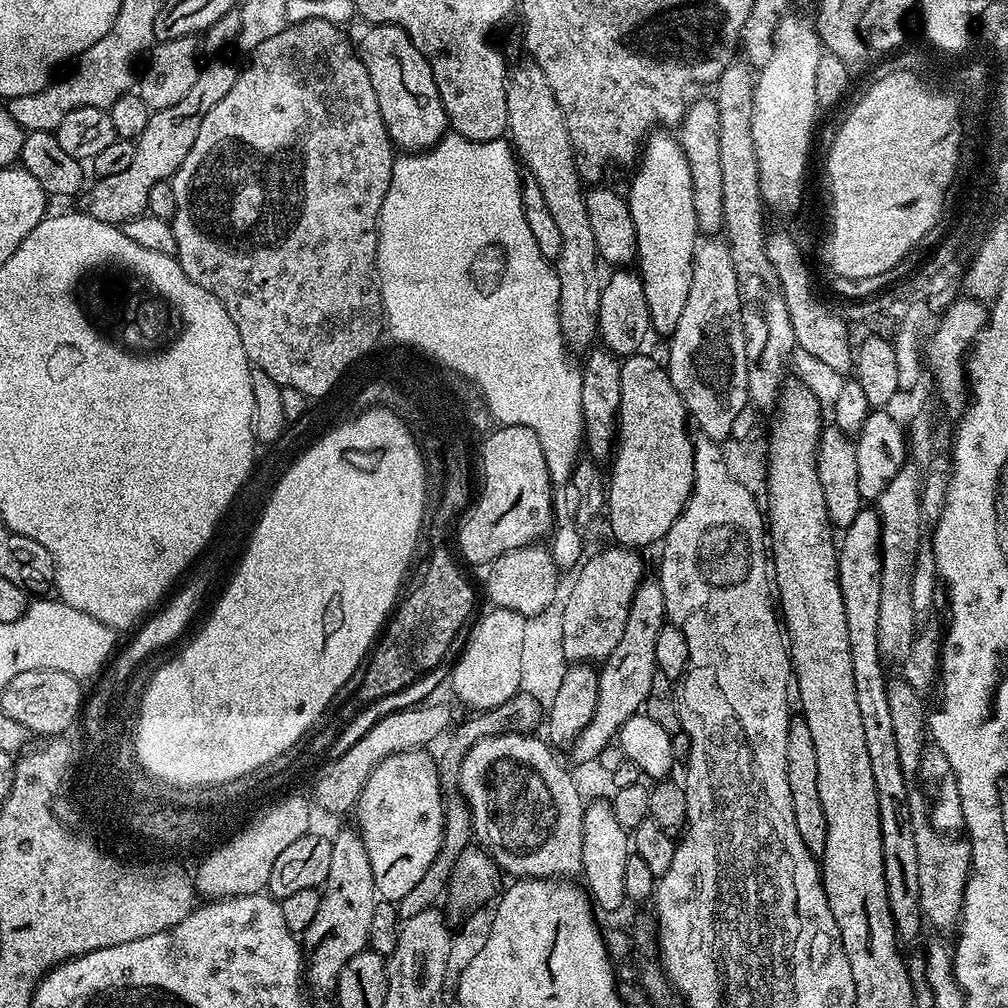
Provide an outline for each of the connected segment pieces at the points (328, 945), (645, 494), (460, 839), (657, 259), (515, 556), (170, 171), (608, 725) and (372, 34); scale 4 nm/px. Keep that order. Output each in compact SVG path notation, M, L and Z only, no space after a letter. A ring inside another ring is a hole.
M351 831L331 837L330 874L322 885L318 914L314 914L314 922L310 922L310 926L302 933L303 947L312 948L312 953L309 951L306 956L306 980L311 987L313 984L316 988L335 989L342 966L346 966L354 954L368 948L370 918L374 918L378 897L366 846L359 831Z
M637 354L623 357L622 398L620 399L620 419L618 421L618 439L611 457L612 477L606 480L606 516L612 519L615 538L624 546L641 546L663 541L670 526L682 514L692 497L692 483L696 477L694 470L694 440L688 437L690 417L684 407L684 400L674 390L668 377L667 367L652 356Z
M517 694L512 696L506 702L502 702L502 706L490 708L487 710L477 711L472 714L469 720L464 720L460 725L457 723L451 729L452 745L448 748L448 757L443 761L439 761L440 770L440 786L444 789L444 825L442 826L442 846L440 853L434 858L434 862L430 862L430 870L426 870L426 874L422 874L422 882L418 882L418 886L414 886L414 890L410 890L410 894L406 894L403 903L416 904L412 906L432 906L437 903L436 899L447 889L451 879L454 866L458 862L458 858L470 847L474 840L472 831L472 811L468 808L468 803L464 801L464 797L460 795L460 785L458 777L460 775L460 764L464 760L464 756L478 741L487 736L497 736L503 732L526 732L531 733L532 728L542 720L542 704L533 696L525 694Z
M667 131L651 135L643 145L638 160L640 169L632 180L632 189L626 192L626 199L637 234L638 275L644 283L652 332L661 332L664 338L668 338L678 326L678 318L682 318L682 310L686 307L686 297L690 295L698 229L694 214L694 186L690 182L686 154L675 135L667 136L664 132Z
M542 544L515 548L488 565L484 576L484 592L497 608L517 612L525 618L536 618L547 613L547 608L556 600L556 575L558 569L551 551Z
M180 104L180 108L170 106L166 110L151 113L146 122L146 130L142 130L142 134L135 141L135 152L130 166L118 174L97 179L96 185L87 189L89 192L86 211L102 222L121 226L130 218L145 215L148 195L154 182L162 182L172 177L178 166L182 166L182 158L190 154L194 138L198 138L198 132L192 132L192 128L196 128L196 120L188 120L192 112L200 112L200 108L188 108L188 104Z
M645 578L634 594L630 618L626 618L626 630L622 630L622 642L618 642L618 646L614 646L611 654L602 661L596 709L588 725L570 746L573 761L597 759L599 752L617 739L622 725L643 709L646 694L650 694L652 675L658 670L654 642L658 642L664 619L664 599L659 579Z
M374 24L367 30L360 44L358 40L358 59L366 66L370 86L374 86L374 94L378 94L378 110L382 110L382 122L389 138L397 149L408 154L433 148L444 139L450 125L432 67L422 58L405 28L396 24Z

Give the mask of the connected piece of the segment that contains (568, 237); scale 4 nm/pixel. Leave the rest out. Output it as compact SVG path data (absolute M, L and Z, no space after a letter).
M524 58L521 64L511 65L506 90L506 114L507 135L515 155L525 169L528 167L527 171L538 182L538 186L542 186L546 206L562 233L562 254L554 262L559 282L559 328L567 349L574 354L584 354L593 347L599 335L601 294L614 270L600 256L593 231L590 230L584 201L586 188L576 168L576 154L572 150L572 139L568 133L570 125L565 105L558 102L554 90L550 90L546 74L542 74L531 58Z

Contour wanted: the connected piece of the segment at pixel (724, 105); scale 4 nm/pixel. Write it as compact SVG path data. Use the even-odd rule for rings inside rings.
M743 59L733 60L716 80L714 99L718 106L718 166L722 166L722 212L724 214L723 231L726 233L730 258L734 258L734 274L738 274L738 294L746 338L746 366L748 367L748 398L760 410L775 409L778 393L785 383L784 367L788 368L790 357L797 347L794 327L791 326L790 314L780 291L780 282L774 267L766 256L766 226L764 212L766 205L760 194L760 175L758 174L758 154L754 154L754 138L750 130L752 103L756 89L756 76L751 64Z

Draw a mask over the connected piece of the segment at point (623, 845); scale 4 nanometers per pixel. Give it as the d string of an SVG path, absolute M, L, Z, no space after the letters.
M593 799L584 809L582 818L582 873L586 891L595 907L604 912L616 912L626 904L628 895L623 884L626 858L630 854L630 832L619 824L607 799Z

